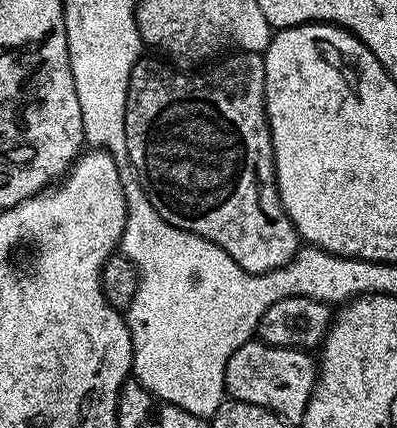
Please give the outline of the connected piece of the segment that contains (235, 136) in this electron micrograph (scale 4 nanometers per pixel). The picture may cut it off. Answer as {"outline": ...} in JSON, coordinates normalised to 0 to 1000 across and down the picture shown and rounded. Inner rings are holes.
{"outline":[[[605,119],[584,126],[579,143],[559,147],[549,161],[529,171],[496,171],[484,180],[476,171],[443,171],[395,143],[358,138],[330,166],[325,178],[325,210],[320,213],[320,250],[315,252],[315,322],[320,325],[320,353],[325,355],[325,383],[332,386],[345,421],[353,423],[380,484],[411,502],[421,521],[431,521],[453,535],[481,540],[531,568],[542,568],[612,633],[625,638],[670,638],[685,629],[700,629],[723,617],[748,593],[753,556],[748,535],[733,521],[733,512],[718,500],[718,486],[708,479],[703,446],[698,444],[698,411],[693,409],[693,381],[688,379],[688,336],[678,313],[678,280],[668,266],[668,136],[655,124],[612,124]]]}

